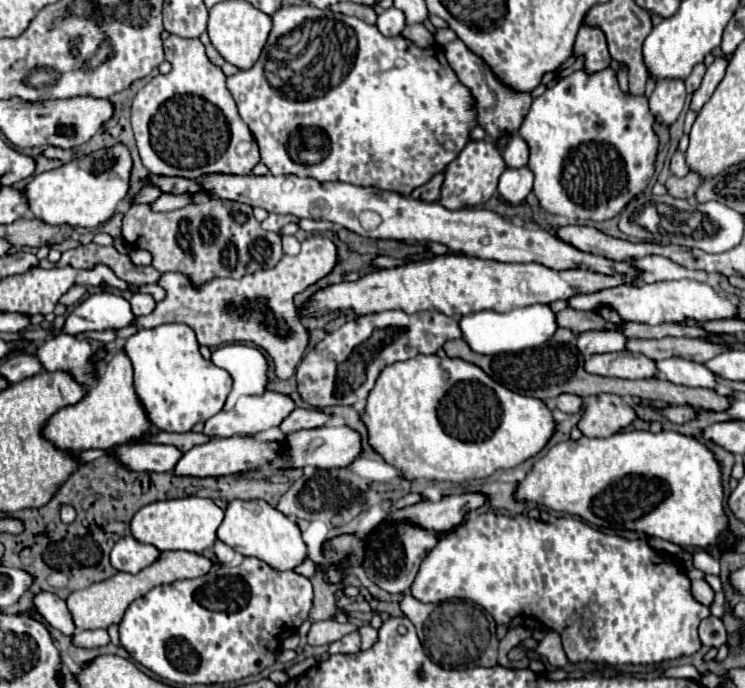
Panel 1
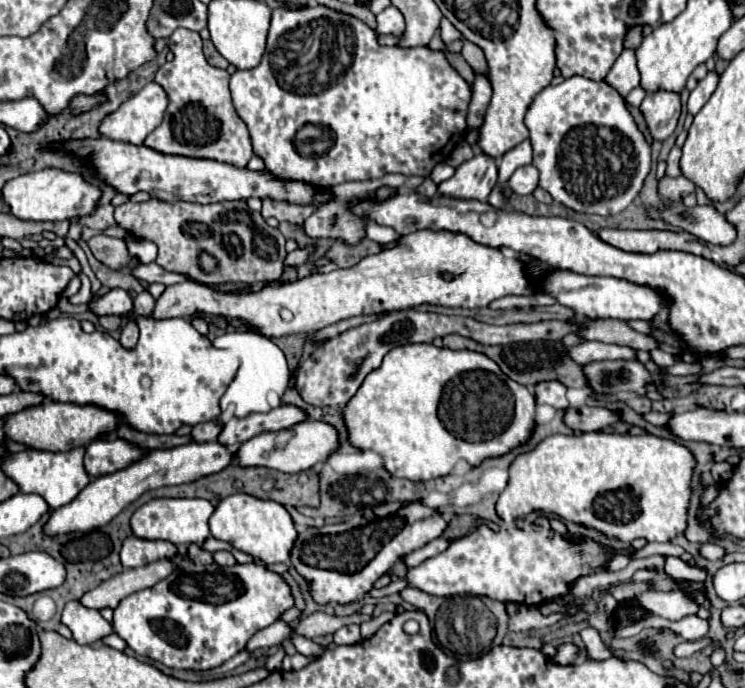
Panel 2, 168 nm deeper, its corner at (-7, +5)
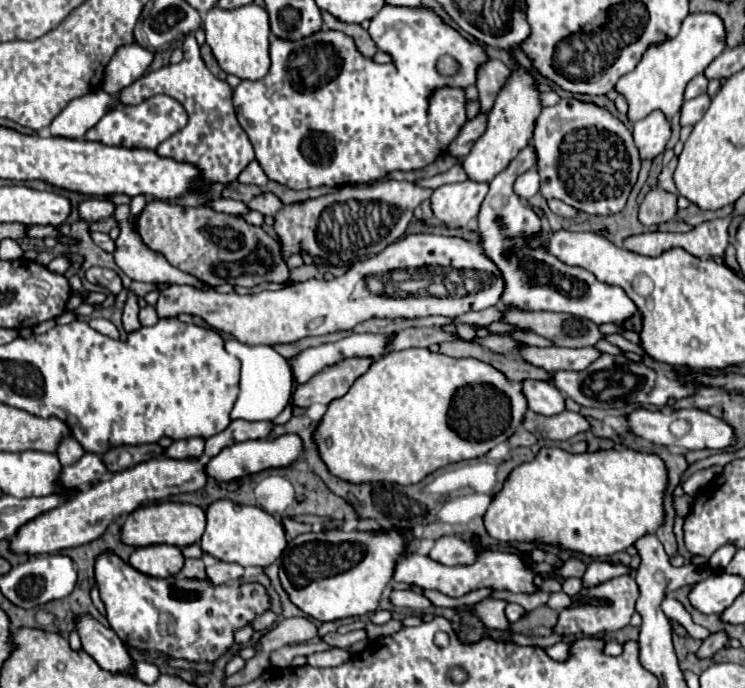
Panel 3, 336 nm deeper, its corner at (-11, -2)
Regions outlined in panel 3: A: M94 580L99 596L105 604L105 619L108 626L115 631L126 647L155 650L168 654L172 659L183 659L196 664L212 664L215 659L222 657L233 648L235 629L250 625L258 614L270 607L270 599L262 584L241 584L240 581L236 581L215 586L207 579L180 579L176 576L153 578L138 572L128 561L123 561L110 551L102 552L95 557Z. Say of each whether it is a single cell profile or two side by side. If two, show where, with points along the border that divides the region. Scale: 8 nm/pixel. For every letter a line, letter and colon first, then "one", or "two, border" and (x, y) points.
A: one

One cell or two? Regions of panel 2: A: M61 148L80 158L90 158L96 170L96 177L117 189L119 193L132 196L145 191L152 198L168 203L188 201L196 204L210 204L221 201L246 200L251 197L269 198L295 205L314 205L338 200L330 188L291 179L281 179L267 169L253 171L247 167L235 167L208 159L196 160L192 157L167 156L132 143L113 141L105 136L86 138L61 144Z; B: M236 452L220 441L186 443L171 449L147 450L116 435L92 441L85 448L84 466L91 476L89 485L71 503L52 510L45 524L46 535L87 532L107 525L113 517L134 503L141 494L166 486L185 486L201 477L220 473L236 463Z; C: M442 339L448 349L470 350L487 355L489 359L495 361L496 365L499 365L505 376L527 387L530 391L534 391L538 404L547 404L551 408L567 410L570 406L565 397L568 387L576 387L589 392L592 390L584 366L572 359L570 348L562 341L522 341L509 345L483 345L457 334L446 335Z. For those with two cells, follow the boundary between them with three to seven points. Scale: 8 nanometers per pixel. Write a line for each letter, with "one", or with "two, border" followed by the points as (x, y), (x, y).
A: one
B: two, border (149, 452), (125, 468), (91, 478)
C: two, border (567, 388), (558, 380), (546, 380), (539, 383), (534, 388), (534, 391)

